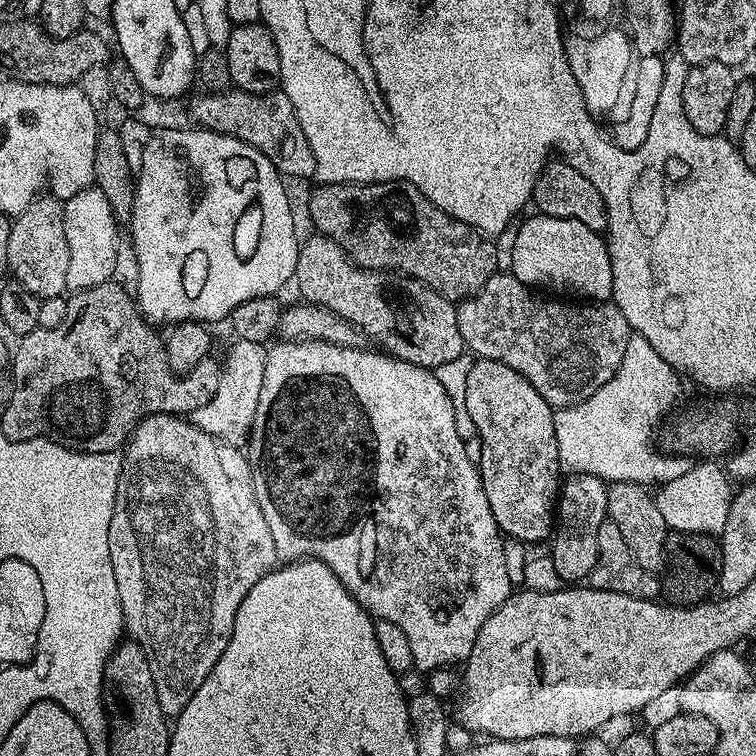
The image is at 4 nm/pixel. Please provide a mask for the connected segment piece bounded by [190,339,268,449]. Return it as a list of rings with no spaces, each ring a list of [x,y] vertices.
[[[233,339],[228,348],[228,357],[222,363],[220,385],[214,390],[212,400],[206,406],[190,413],[190,419],[198,430],[206,430],[214,438],[230,446],[243,449],[252,434],[254,414],[258,414],[258,398],[262,395],[262,374],[266,374],[268,353],[264,344]]]

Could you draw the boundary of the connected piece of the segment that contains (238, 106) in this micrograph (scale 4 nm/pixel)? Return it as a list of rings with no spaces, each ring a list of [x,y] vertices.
[[[233,87],[225,91],[208,90],[203,94],[205,96],[196,96],[192,100],[192,116],[196,119],[193,121],[199,127],[233,136],[254,146],[262,155],[270,158],[272,167],[281,177],[315,177],[314,150],[310,150],[310,142],[306,142],[306,134],[302,134],[294,106],[283,90],[244,92],[241,88]]]

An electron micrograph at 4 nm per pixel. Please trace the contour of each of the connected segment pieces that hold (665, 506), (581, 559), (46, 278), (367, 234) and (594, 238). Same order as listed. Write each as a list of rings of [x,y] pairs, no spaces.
[[[702,460],[672,482],[661,485],[656,492],[656,505],[663,521],[671,531],[700,535],[718,536],[726,522],[726,514],[732,504],[734,488],[731,479],[712,480],[712,467],[715,461]]]
[[[572,474],[567,477],[561,483],[558,493],[558,499],[554,509],[554,535],[551,537],[550,545],[552,544],[552,552],[550,551],[550,559],[554,562],[554,570],[560,575],[561,581],[564,582],[584,582],[589,579],[594,570],[594,562],[598,558],[598,542],[596,537],[600,535],[602,525],[605,523],[608,515],[608,484],[605,481],[600,480],[597,476],[591,476],[590,474]]]
[[[41,194],[32,200],[26,210],[12,220],[10,242],[6,245],[6,265],[11,279],[17,280],[40,301],[64,296],[69,291],[66,273],[70,271],[70,246],[66,246],[64,205],[51,194]]]
[[[387,180],[377,184],[320,184],[308,200],[308,216],[317,233],[328,236],[359,268],[413,276],[453,302],[468,299],[496,274],[496,246],[468,223],[443,212],[409,180]]]
[[[532,214],[521,228],[515,229],[515,233],[511,273],[518,278],[518,282],[529,286],[541,284],[544,288],[561,288],[562,291],[569,292],[564,294],[584,302],[611,301],[614,270],[610,262],[608,241],[601,233],[590,230],[590,226],[582,226],[582,222],[574,222],[570,218],[554,218],[539,214]]]

